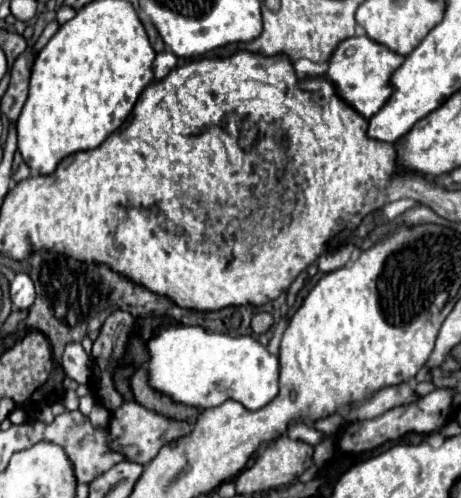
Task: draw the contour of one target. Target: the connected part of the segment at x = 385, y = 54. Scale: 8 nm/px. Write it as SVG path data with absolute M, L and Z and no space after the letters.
M354 36L344 40L336 48L336 52L330 58L326 78L336 86L338 94L354 110L358 110L366 118L372 118L392 96L394 88L390 80L392 80L392 74L402 66L402 62L404 62L404 56L400 56L398 52L392 52L384 44L378 44L368 36L360 36L360 38Z

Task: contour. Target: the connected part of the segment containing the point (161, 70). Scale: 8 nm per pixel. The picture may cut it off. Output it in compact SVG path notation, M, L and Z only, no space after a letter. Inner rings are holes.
M164 50L164 52L156 54L156 60L154 60L154 76L156 76L156 80L162 80L174 66L176 66L176 56L170 50Z

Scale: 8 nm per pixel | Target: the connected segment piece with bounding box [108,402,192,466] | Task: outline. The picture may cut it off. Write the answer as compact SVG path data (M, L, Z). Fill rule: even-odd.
M124 402L118 410L112 412L110 422L108 422L108 440L110 440L110 448L114 452L120 452L124 456L124 460L128 462L138 462L142 466L146 466L164 444L170 444L172 440L178 440L182 436L186 436L192 428L186 422L176 422L170 420L166 416L160 416L152 410L146 410L144 406L136 404L136 402Z

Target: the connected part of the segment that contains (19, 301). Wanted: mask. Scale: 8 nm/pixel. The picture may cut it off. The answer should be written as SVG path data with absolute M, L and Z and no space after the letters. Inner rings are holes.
M26 272L16 274L16 278L10 284L10 296L12 296L16 310L26 310L32 306L36 292L34 292L34 284Z

